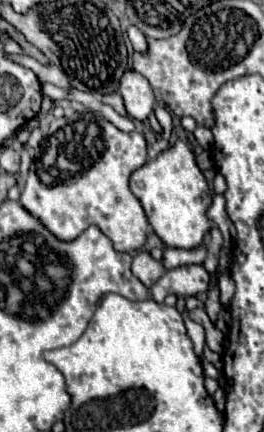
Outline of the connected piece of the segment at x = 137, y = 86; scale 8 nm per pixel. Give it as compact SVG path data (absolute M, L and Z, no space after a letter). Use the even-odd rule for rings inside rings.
M126 70L120 78L120 96L124 98L124 106L128 116L136 120L146 120L148 114L154 110L154 96L148 80L140 76L136 70Z

